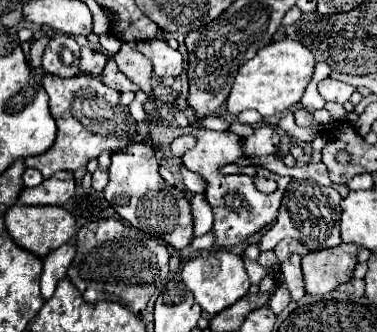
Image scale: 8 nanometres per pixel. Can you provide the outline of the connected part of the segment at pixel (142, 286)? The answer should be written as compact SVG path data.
M103 218L85 224L77 232L77 256L67 276L87 302L119 302L135 316L141 316L153 292L167 282L169 252L161 238L149 236L117 218Z

